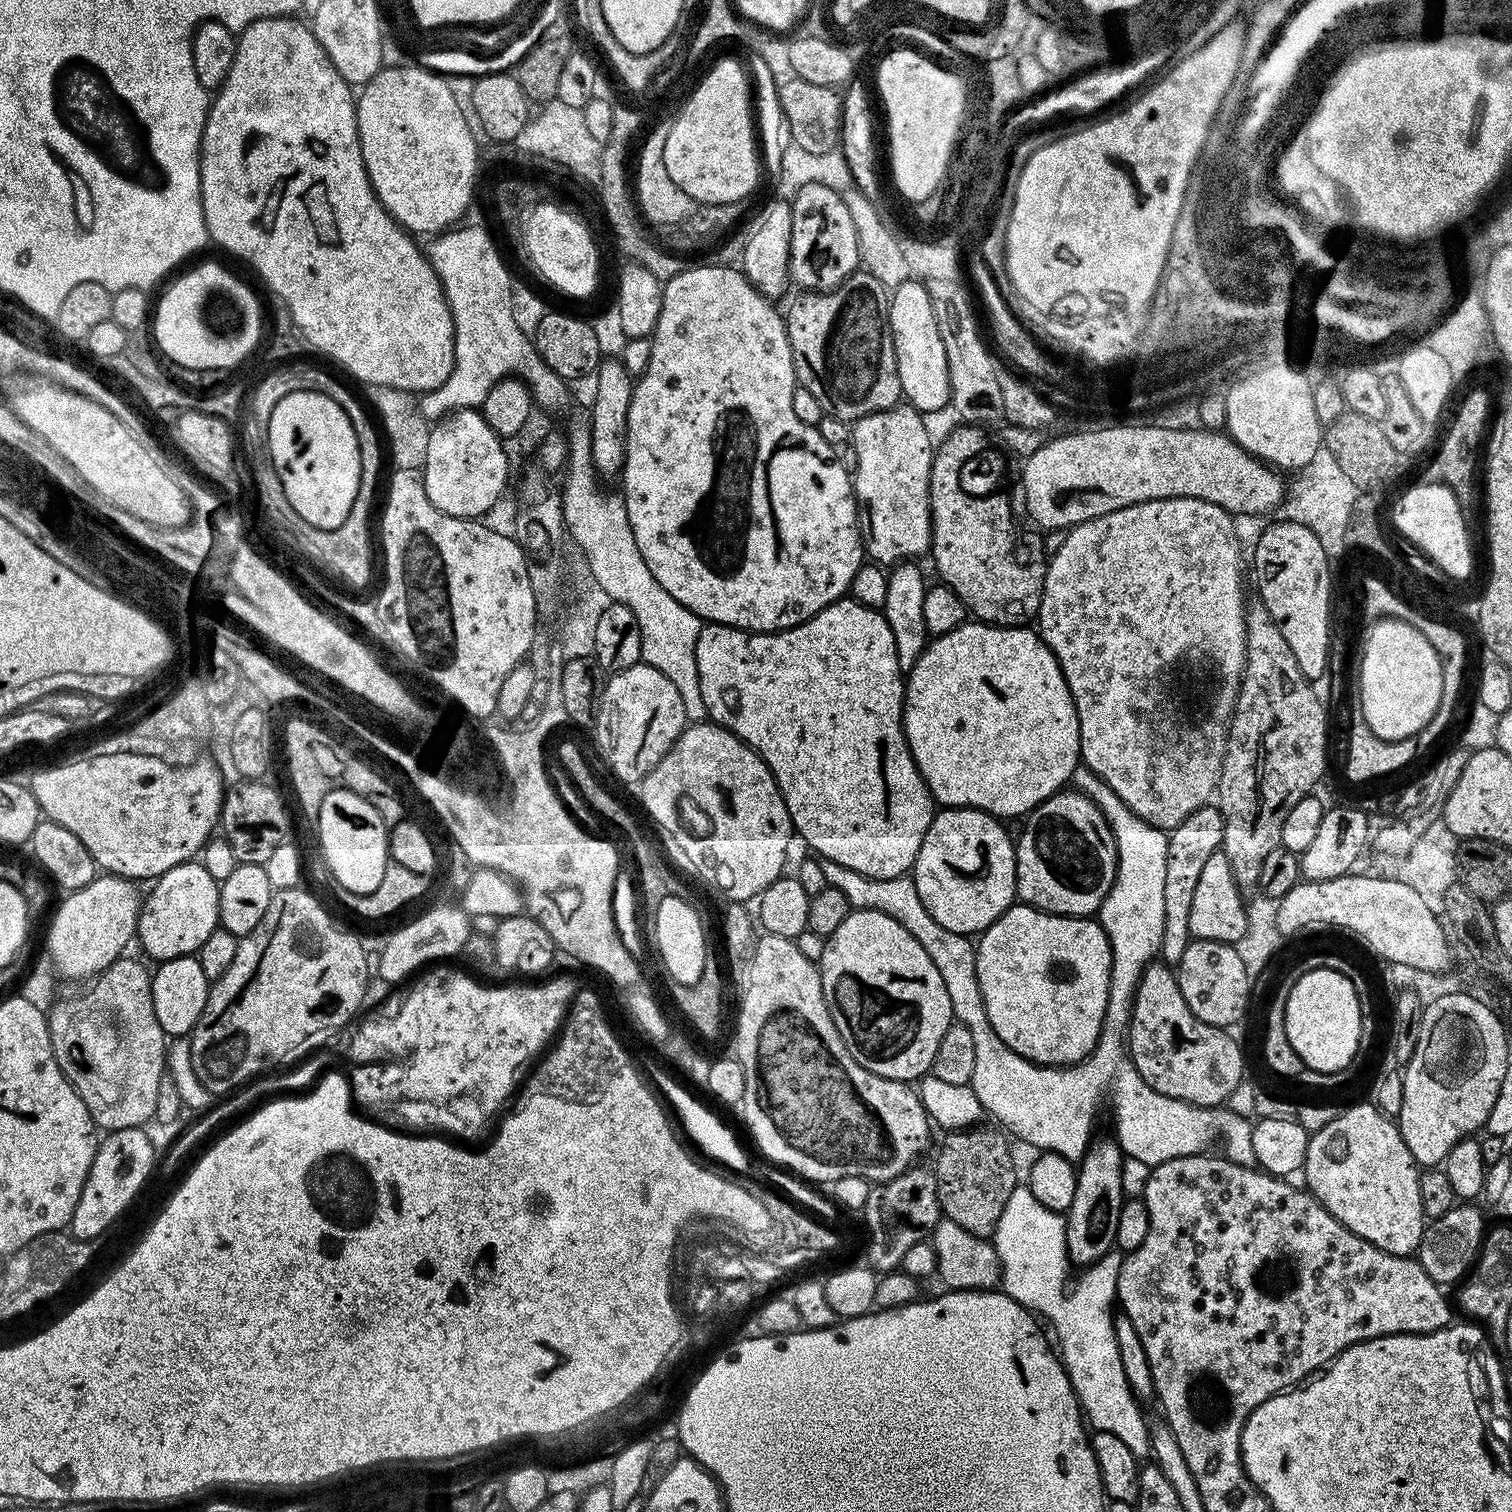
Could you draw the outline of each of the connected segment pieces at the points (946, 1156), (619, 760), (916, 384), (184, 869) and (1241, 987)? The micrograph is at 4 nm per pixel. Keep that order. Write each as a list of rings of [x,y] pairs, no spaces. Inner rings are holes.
[[[961,1130],[948,1132],[940,1144],[940,1153],[936,1156],[934,1173],[937,1182],[937,1196],[941,1213],[953,1220],[970,1234],[992,1238],[995,1237],[998,1218],[1002,1218],[1002,1210],[1006,1210],[1006,1202],[1010,1202],[1010,1194],[1018,1187],[1016,1180],[1016,1164],[1008,1153],[1009,1137],[1003,1131],[976,1132],[980,1130]]]
[[[643,662],[607,677],[600,693],[600,708],[596,712],[594,733],[596,744],[612,772],[624,784],[639,785],[644,775],[674,746],[686,727],[682,698],[654,666]]]
[[[910,278],[891,293],[888,321],[898,362],[898,378],[903,399],[923,414],[947,406],[951,401],[950,378],[947,376],[946,353],[938,336],[938,324],[931,309],[925,285]]]
[[[189,862],[166,870],[149,888],[152,889],[148,896],[146,892],[140,906],[135,934],[145,954],[153,956],[156,962],[163,962],[196,953],[220,922],[217,880],[210,878],[199,862]]]
[[[1193,939],[1186,946],[1186,954],[1182,954],[1182,962],[1175,973],[1182,998],[1186,998],[1186,1006],[1190,1006],[1202,1022],[1227,1029],[1232,1026],[1228,1024],[1236,1024],[1243,1018],[1248,1008],[1250,980],[1234,944]]]

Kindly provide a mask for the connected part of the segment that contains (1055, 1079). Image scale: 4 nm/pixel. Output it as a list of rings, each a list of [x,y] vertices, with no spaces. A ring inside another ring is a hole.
[[[1082,762],[1077,764],[1076,769],[1072,772],[1070,781],[1071,787],[1077,792],[1081,792],[1086,798],[1090,798],[1092,802],[1097,804],[1102,810],[1102,814],[1106,818],[1106,822],[1110,826],[1110,830],[1114,834],[1114,842],[1116,843],[1116,877],[1110,886],[1110,890],[1106,894],[1106,898],[1102,902],[1102,906],[1098,911],[1098,923],[1104,929],[1108,945],[1112,951],[1112,969],[1110,970],[1110,986],[1108,987],[1108,1001],[1106,1002],[1106,1014],[1104,1015],[1104,1025],[1100,1031],[1100,1040],[1096,1043],[1095,1050],[1089,1054],[1086,1059],[1081,1060],[1079,1064],[1069,1064],[1067,1066],[1045,1066],[1035,1064],[1032,1060],[1027,1060],[1022,1054],[1018,1054],[1014,1050],[1010,1050],[1010,1046],[1006,1046],[1006,1042],[1002,1042],[1002,1038],[998,1038],[998,1034],[994,1034],[994,1026],[990,1026],[990,1018],[986,1014],[986,1002],[982,998],[982,986],[978,986],[978,966],[976,965],[976,944],[971,939],[962,934],[954,934],[954,930],[946,930],[946,926],[941,926],[934,917],[930,915],[930,910],[926,910],[926,906],[922,906],[922,898],[918,898],[918,886],[914,886],[911,875],[905,874],[898,878],[870,878],[866,874],[858,874],[858,870],[846,870],[846,866],[838,866],[838,862],[830,862],[821,859],[820,865],[826,874],[826,882],[829,888],[834,890],[842,890],[842,894],[846,894],[846,902],[850,902],[853,910],[862,912],[877,912],[878,914],[886,914],[890,918],[894,918],[894,922],[898,922],[898,926],[902,926],[911,936],[919,942],[922,950],[926,950],[926,954],[930,954],[930,962],[934,962],[934,966],[938,966],[938,974],[942,974],[942,982],[946,982],[946,994],[950,994],[950,1006],[952,1007],[952,1015],[959,1023],[966,1026],[966,1030],[970,1030],[971,1037],[974,1038],[974,1074],[972,1075],[972,1089],[974,1094],[978,1094],[978,1102],[984,1107],[985,1113],[990,1117],[993,1116],[997,1120],[1001,1129],[1007,1130],[1013,1137],[1017,1136],[1020,1140],[1025,1140],[1028,1144],[1033,1144],[1036,1150],[1047,1150],[1049,1152],[1057,1152],[1062,1154],[1067,1160],[1078,1162],[1084,1156],[1090,1141],[1093,1139],[1092,1123],[1096,1120],[1096,1111],[1100,1108],[1100,1103],[1104,1100],[1104,1095],[1109,1092],[1112,1095],[1112,1108],[1116,1111],[1116,1133],[1114,1139],[1123,1150],[1125,1157],[1137,1160],[1140,1164],[1148,1164],[1147,1166],[1155,1166],[1173,1160],[1174,1158],[1186,1158],[1187,1156],[1203,1156],[1209,1151],[1208,1148],[1212,1143],[1220,1144],[1219,1151],[1227,1156],[1229,1160],[1233,1160],[1236,1164],[1241,1164],[1247,1168],[1257,1167],[1254,1158],[1254,1134],[1252,1133],[1253,1121],[1247,1120],[1240,1112],[1228,1108],[1232,1106],[1217,1106],[1215,1108],[1200,1108],[1196,1104],[1187,1104],[1181,1100],[1170,1098],[1166,1094],[1158,1094],[1158,1090],[1154,1090],[1142,1078],[1142,1074],[1138,1074],[1138,1070],[1134,1066],[1131,1056],[1128,1054],[1126,1041],[1128,1038],[1128,1024],[1132,1021],[1132,1003],[1136,1001],[1136,987],[1140,984],[1140,976],[1149,964],[1153,963],[1160,955],[1160,947],[1162,946],[1162,930],[1166,926],[1166,846],[1168,845],[1168,832],[1162,828],[1155,828],[1146,823],[1142,818],[1138,818],[1138,814],[1134,814],[1134,810],[1130,810],[1130,806],[1126,806],[1126,802],[1122,802],[1122,798],[1118,798],[1112,793],[1108,785],[1103,780],[1099,780]]]

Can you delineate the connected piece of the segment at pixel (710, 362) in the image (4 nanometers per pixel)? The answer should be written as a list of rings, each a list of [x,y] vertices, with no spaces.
[[[704,264],[701,268],[685,267],[674,278],[670,278],[663,285],[661,294],[661,312],[658,314],[656,328],[651,334],[650,362],[646,370],[635,381],[630,398],[630,410],[626,414],[626,454],[624,455],[624,505],[626,506],[626,518],[630,518],[630,530],[634,530],[634,542],[638,542],[638,550],[642,550],[642,558],[646,558],[646,566],[650,566],[650,574],[658,578],[658,586],[666,590],[666,594],[673,596],[686,610],[690,610],[701,621],[714,624],[725,624],[731,628],[743,628],[745,632],[759,634],[762,632],[782,632],[785,628],[793,628],[802,622],[806,622],[814,614],[818,614],[826,606],[841,599],[851,589],[854,574],[858,574],[860,565],[865,563],[866,553],[864,542],[860,539],[860,521],[858,519],[858,509],[856,507],[856,493],[854,491],[854,480],[849,469],[840,465],[838,458],[834,458],[834,450],[826,446],[826,441],[822,439],[819,427],[815,424],[798,422],[794,415],[794,390],[798,387],[796,382],[796,371],[794,370],[794,358],[790,350],[788,341],[788,325],[782,312],[775,308],[773,301],[769,297],[763,296],[755,286],[744,277],[743,271],[736,268],[719,268],[716,264]]]

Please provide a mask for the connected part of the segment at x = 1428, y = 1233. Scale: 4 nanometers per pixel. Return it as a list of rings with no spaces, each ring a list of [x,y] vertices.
[[[1460,1202],[1441,1218],[1425,1225],[1423,1236],[1416,1251],[1416,1259],[1432,1281],[1441,1286],[1459,1283],[1471,1271],[1480,1245],[1486,1234],[1486,1223],[1481,1210],[1472,1202]]]

